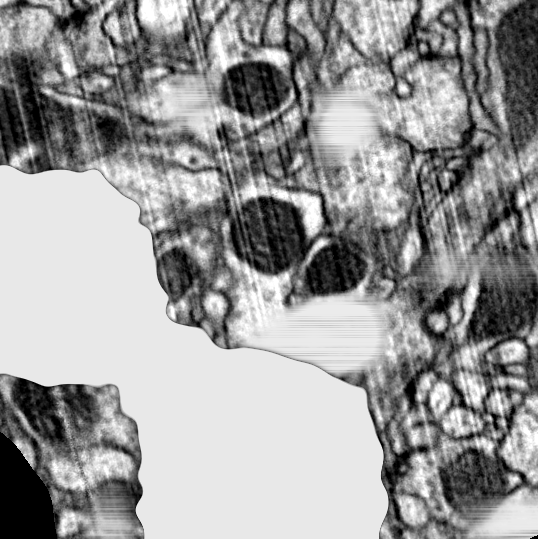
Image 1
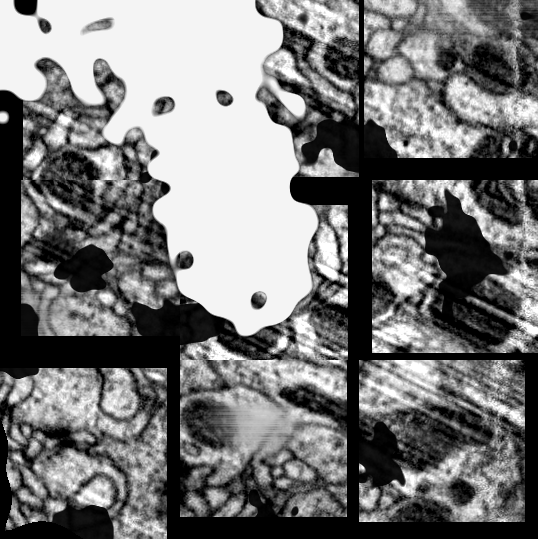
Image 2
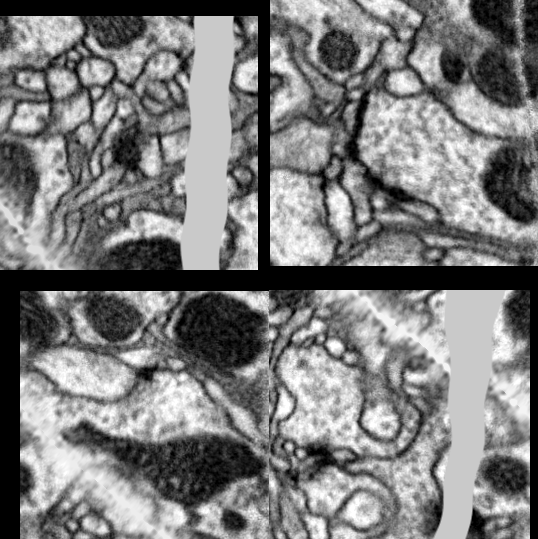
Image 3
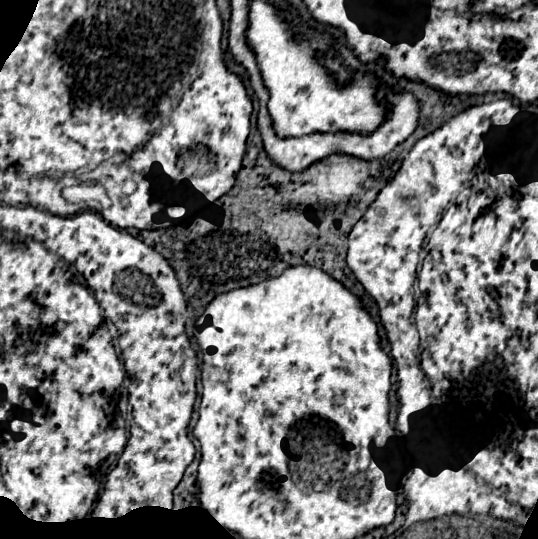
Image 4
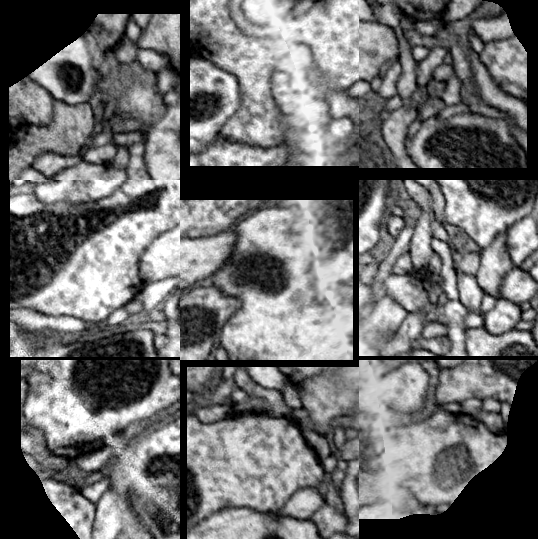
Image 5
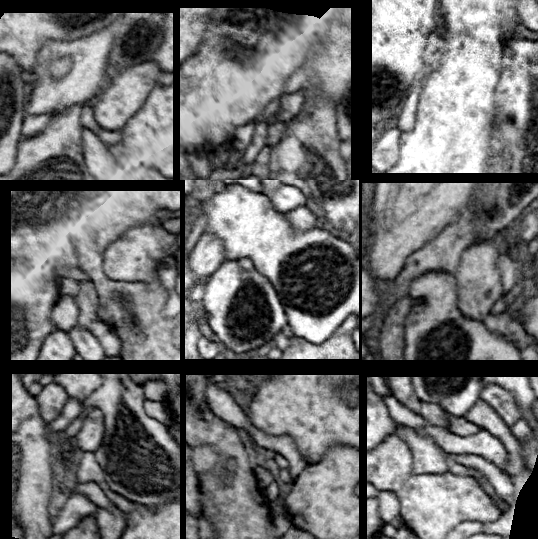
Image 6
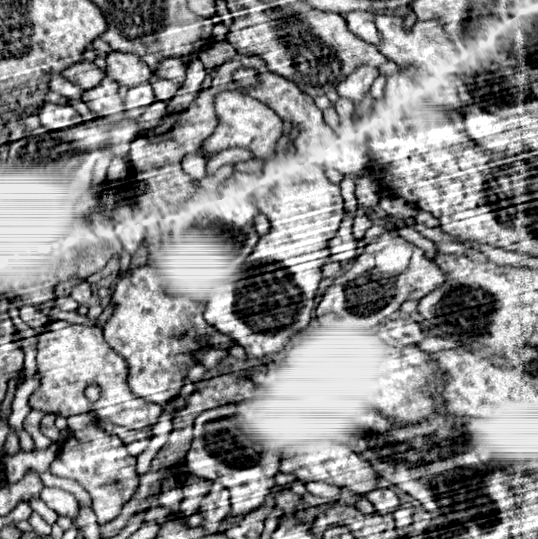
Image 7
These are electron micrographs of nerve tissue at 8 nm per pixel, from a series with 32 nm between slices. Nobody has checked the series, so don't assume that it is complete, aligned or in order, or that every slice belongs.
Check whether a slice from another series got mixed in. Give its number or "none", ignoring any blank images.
4

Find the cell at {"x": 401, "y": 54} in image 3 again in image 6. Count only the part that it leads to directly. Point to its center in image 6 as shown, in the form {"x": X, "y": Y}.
{"x": 99, "y": 160}

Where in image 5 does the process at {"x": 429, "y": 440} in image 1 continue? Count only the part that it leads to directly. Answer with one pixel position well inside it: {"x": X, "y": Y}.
{"x": 438, "y": 345}

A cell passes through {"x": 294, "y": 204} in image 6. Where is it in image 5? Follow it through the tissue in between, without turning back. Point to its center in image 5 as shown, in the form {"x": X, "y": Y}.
{"x": 263, "y": 372}

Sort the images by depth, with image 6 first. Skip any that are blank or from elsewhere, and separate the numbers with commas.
6, 1, 7, 2, 3, 5

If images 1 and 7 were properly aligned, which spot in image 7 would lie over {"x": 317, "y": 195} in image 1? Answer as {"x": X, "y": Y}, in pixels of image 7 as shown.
{"x": 208, "y": 319}

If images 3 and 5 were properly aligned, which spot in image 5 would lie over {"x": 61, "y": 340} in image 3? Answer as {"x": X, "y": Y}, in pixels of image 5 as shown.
{"x": 216, "y": 274}

